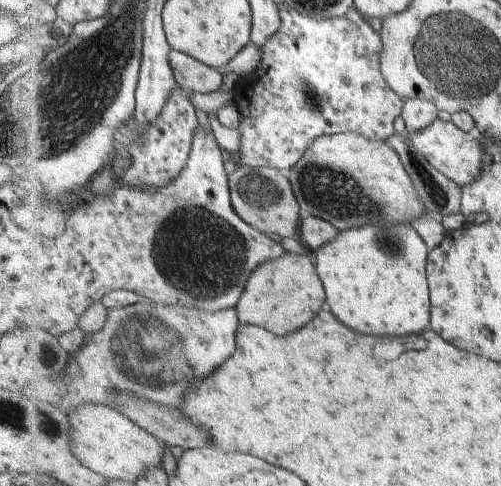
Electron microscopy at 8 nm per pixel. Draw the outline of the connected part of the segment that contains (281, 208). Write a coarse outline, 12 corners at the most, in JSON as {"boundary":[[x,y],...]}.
{"boundary":[[240,163],[236,213],[264,234],[296,237],[301,208],[287,173]]}

